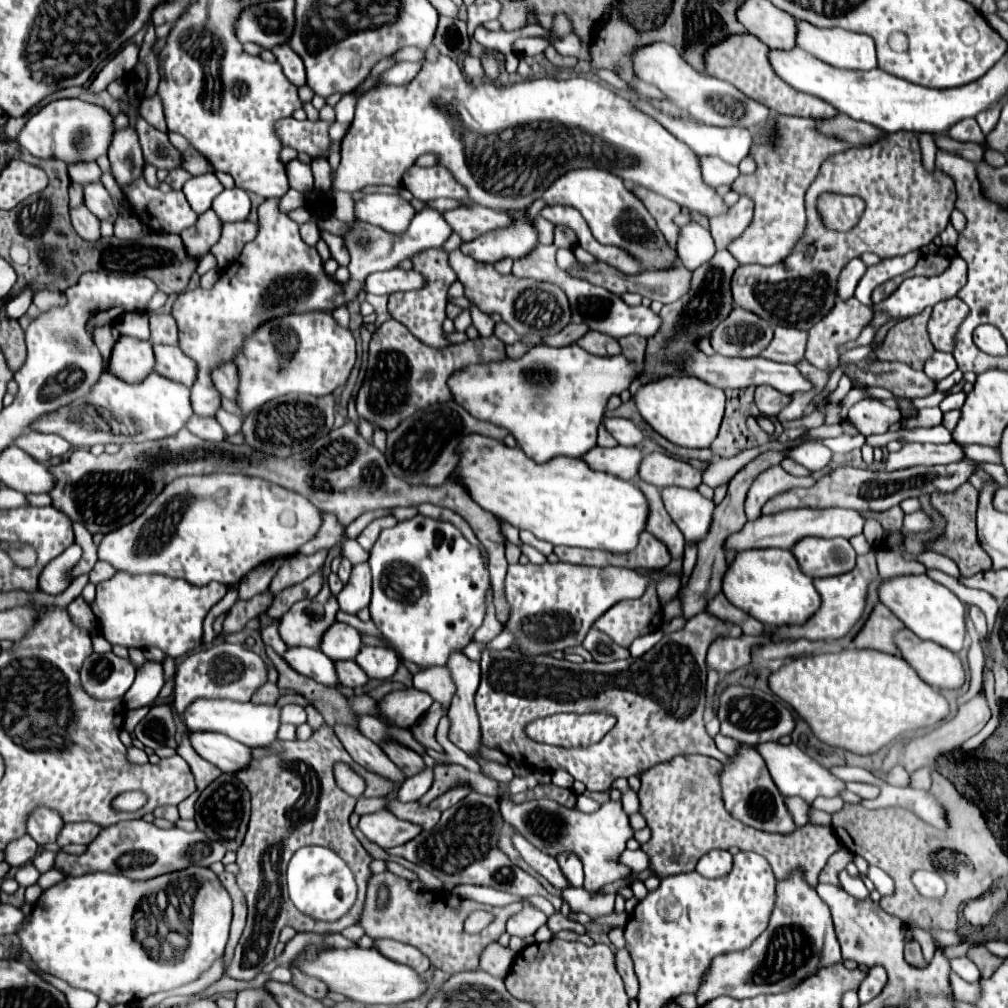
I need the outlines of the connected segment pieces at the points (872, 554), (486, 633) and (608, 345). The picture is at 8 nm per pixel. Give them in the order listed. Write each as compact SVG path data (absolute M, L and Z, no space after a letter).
M872 547L866 555L858 555L856 567L852 571L844 573L844 575L814 579L814 585L816 585L818 593L822 593L822 609L814 617L810 617L810 621L806 621L806 625L802 629L778 629L778 633L782 633L782 637L790 637L790 639L806 637L806 639L812 639L812 641L826 641L826 639L846 637L850 633L850 629L856 625L856 621L860 621L860 617L866 609L868 587L878 575L876 553L878 553L878 547Z
M488 593L488 597L486 597L486 603L488 603L488 611L486 611L484 623L482 623L482 627L478 629L478 633L474 635L474 641L482 643L482 645L490 643L496 635L502 633L502 625L500 625L500 623L496 621L496 617L494 617L494 605L490 605L490 593Z
M586 333L584 337L580 337L576 341L576 345L592 355L598 355L598 357L612 357L612 355L620 353L618 341L612 337L600 335L600 333Z

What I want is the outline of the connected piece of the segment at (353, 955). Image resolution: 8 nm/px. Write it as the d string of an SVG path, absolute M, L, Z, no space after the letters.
M330 949L320 953L318 961L302 961L302 971L326 981L334 993L368 1005L400 1005L420 999L428 991L428 983L412 967L390 961L376 949Z

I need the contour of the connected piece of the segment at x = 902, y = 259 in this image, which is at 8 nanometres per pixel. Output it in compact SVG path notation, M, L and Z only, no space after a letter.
M910 251L910 253L900 255L900 257L882 259L878 265L872 265L872 267L864 273L864 277L860 279L860 283L858 283L858 287L856 287L854 297L856 297L860 303L864 303L864 305L870 307L870 305L872 305L872 301L870 301L872 291L874 291L878 285L886 283L888 279L910 271L910 269L916 265L918 259L920 259L920 251Z

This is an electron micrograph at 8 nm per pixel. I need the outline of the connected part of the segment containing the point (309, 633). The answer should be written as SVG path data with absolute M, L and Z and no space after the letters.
M326 561L326 565L322 567L324 573L324 587L322 591L314 597L314 599L304 599L292 605L292 609L288 609L288 613L282 615L280 619L280 637L288 647L320 647L322 635L330 629L332 623L336 623L336 613L338 613L338 601L336 597L330 593L328 589L328 575L330 575L330 565Z

